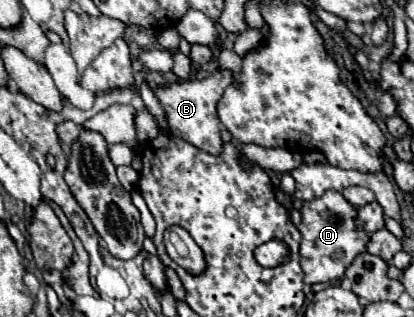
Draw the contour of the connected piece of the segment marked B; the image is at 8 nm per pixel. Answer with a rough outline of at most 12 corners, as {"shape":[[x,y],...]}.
{"shape":[[230,70],[154,88],[172,136],[220,154]]}

